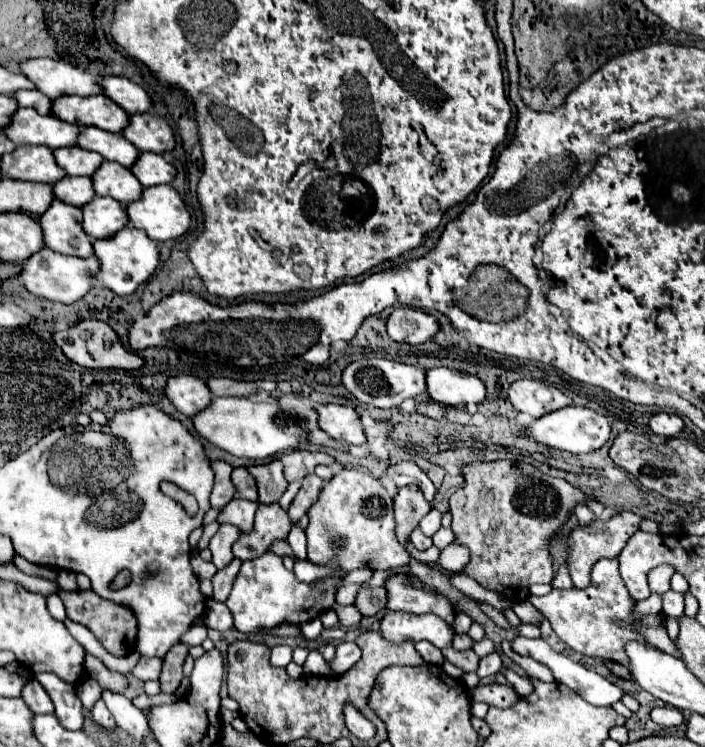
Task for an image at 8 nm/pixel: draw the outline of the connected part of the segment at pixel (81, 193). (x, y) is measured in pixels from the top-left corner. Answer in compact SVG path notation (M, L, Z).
M64 176L58 180L58 184L52 186L54 198L60 202L66 202L70 206L84 206L94 198L94 188L90 178L74 178L74 176Z

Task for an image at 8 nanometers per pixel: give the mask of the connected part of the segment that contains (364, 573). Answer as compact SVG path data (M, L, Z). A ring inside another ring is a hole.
M354 570L344 578L344 584L362 584L372 576L372 570Z

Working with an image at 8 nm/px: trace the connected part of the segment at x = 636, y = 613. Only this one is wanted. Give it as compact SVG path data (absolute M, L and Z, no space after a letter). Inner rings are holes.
M652 594L650 598L636 602L632 608L632 616L634 618L644 618L644 616L652 616L652 614L660 614L662 610L662 598L658 594Z

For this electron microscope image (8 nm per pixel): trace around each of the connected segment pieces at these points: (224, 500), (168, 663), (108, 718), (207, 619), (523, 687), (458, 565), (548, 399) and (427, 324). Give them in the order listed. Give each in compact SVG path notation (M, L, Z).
M212 462L214 474L216 474L216 482L214 482L214 490L210 496L210 502L214 508L224 508L232 498L234 498L234 484L230 480L232 474L232 466L226 462Z
M176 644L174 648L170 648L170 652L164 658L164 666L162 666L162 674L160 674L162 692L172 694L178 688L178 684L182 680L182 664L184 664L186 656L188 656L186 644Z
M98 700L94 706L92 706L92 712L90 712L90 718L98 724L98 726L104 726L104 728L116 728L116 722L114 722L114 716L108 712L104 700Z
M208 600L206 614L204 614L204 624L212 630L228 630L228 628L232 628L232 616L222 602Z
M502 668L500 674L510 682L510 686L512 686L520 696L528 696L528 694L532 692L532 684L530 684L530 680L528 680L528 678L520 678L514 670L510 670L510 668Z
M451 543L440 552L439 559L442 568L462 572L462 568L470 562L470 552L462 544Z
M518 380L510 386L510 402L518 412L526 412L532 418L540 418L548 412L566 408L572 404L558 388L546 386L540 380Z
M396 308L388 318L388 334L400 344L424 344L440 330L432 314L414 308Z

